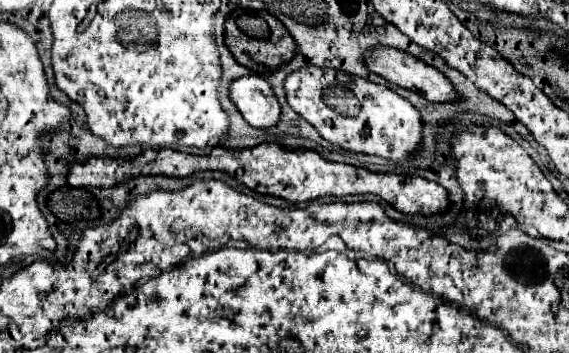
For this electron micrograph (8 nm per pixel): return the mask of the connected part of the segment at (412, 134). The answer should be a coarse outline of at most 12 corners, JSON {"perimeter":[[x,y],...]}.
{"perimeter":[[302,67],[286,95],[332,145],[412,161],[420,111],[386,85]]}

